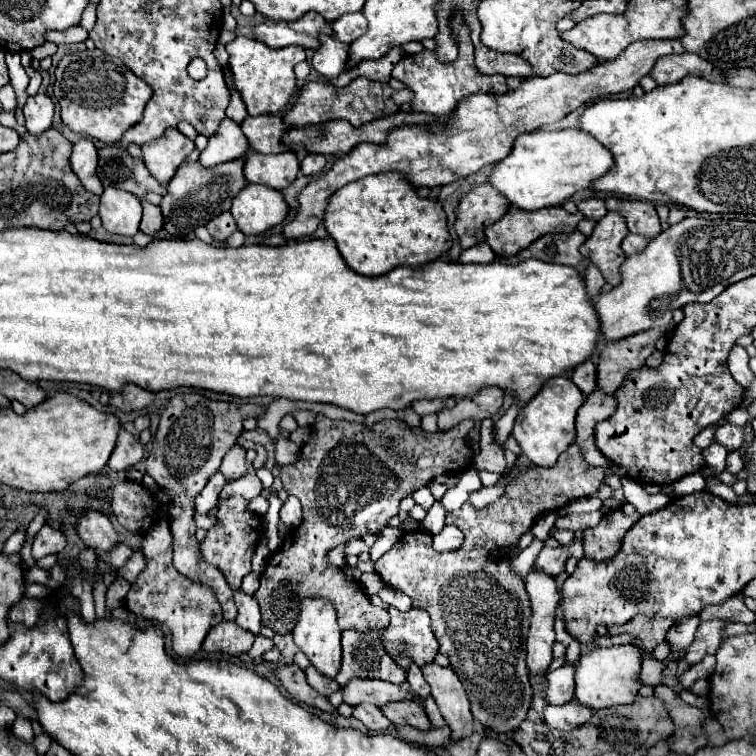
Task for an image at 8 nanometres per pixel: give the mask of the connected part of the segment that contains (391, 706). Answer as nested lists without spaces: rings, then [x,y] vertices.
[[[403,699],[403,701],[387,703],[381,707],[381,711],[391,723],[405,723],[405,725],[411,725],[419,731],[431,729],[431,721],[425,713],[423,703],[419,703],[415,699]]]

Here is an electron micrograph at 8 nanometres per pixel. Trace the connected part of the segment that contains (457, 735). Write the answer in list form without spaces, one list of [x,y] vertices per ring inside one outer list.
[[[429,663],[421,667],[425,681],[431,685],[431,695],[451,729],[451,739],[459,741],[473,733],[473,713],[471,703],[463,685],[451,667],[439,667],[437,663]]]

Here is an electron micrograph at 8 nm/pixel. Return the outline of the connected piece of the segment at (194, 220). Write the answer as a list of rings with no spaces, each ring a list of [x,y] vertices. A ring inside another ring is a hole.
[[[243,159],[217,165],[217,169],[205,169],[201,163],[183,163],[177,169],[173,181],[167,187],[167,193],[161,201],[165,233],[171,239],[187,239],[201,225],[207,225],[213,217],[229,211],[231,199],[247,185],[243,177]],[[237,183],[237,189],[235,189]]]

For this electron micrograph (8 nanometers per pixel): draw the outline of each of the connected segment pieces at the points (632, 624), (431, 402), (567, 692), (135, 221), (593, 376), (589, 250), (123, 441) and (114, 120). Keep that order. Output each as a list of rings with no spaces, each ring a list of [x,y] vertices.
[[[635,617],[635,621],[629,621],[625,625],[615,625],[609,627],[611,635],[621,635],[621,633],[629,633],[637,639],[639,647],[645,653],[651,653],[663,639],[667,629],[673,625],[673,621],[669,619],[649,619],[649,617]]]
[[[423,399],[423,401],[413,401],[411,409],[419,415],[431,415],[431,413],[439,413],[445,407],[451,407],[455,401],[453,399]]]
[[[565,665],[545,673],[543,697],[553,705],[561,705],[573,699],[573,665]]]
[[[107,187],[101,195],[99,215],[103,227],[117,235],[135,235],[141,221],[141,201],[123,189]]]
[[[587,361],[585,365],[577,365],[577,369],[573,369],[573,377],[571,381],[581,389],[581,393],[587,397],[597,389],[597,371],[595,371],[595,363]]]
[[[609,211],[593,229],[591,237],[581,245],[581,253],[595,263],[605,281],[617,287],[621,283],[621,265],[627,259],[621,241],[627,237],[629,229],[625,223],[625,217]]]
[[[121,431],[117,449],[113,451],[113,457],[109,459],[109,469],[115,473],[125,473],[133,465],[137,465],[143,459],[143,445],[127,431]]]
[[[79,51],[65,55],[55,71],[55,99],[61,105],[63,123],[81,135],[99,139],[101,143],[115,143],[133,127],[151,99],[151,87],[133,75],[121,59],[93,51]]]

